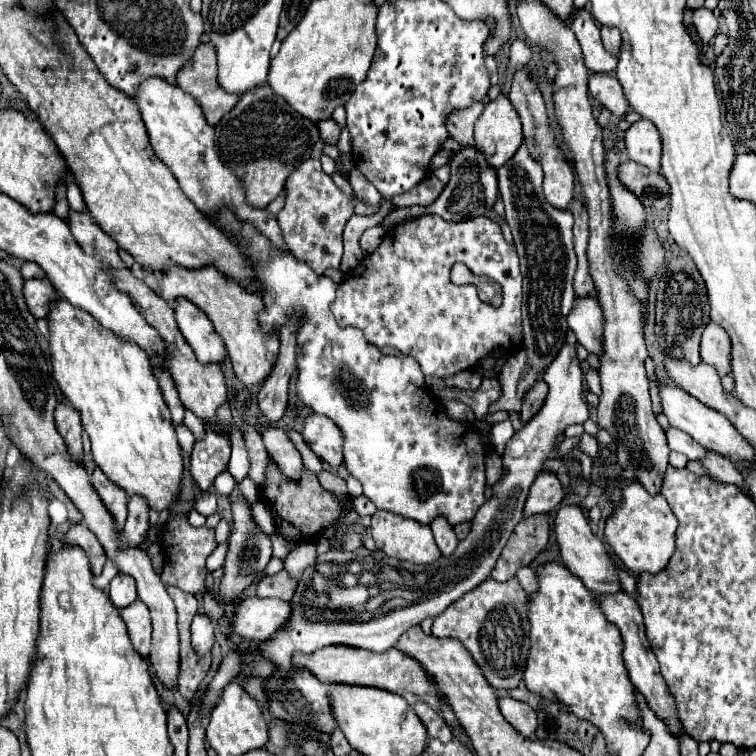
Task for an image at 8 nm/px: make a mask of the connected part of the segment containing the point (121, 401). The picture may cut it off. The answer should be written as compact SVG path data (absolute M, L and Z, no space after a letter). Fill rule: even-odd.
M63 298L51 304L47 326L53 378L69 404L81 412L95 464L129 496L145 496L153 510L169 508L179 494L183 460L147 354Z

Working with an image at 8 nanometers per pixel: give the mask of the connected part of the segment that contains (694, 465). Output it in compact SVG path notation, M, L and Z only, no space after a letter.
M707 452L701 460L689 460L687 468L701 476L713 476L715 480L723 480L729 484L739 484L743 488L743 480L739 480L739 472L735 472L735 466L723 458L717 452Z

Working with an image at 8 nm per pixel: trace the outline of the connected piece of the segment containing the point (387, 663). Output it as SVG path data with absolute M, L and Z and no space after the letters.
M327 646L313 654L295 654L293 658L295 666L303 666L317 680L321 682L339 682L339 684L363 684L363 686L375 686L393 694L403 696L411 706L415 702L427 702L437 714L443 714L443 708L447 706L447 698L437 692L437 682L433 676L429 676L421 664L417 664L415 658L403 654L397 648L389 648L387 652L371 652L363 648L353 646Z

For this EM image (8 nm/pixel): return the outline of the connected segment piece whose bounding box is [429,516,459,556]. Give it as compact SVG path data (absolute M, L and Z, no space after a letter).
M437 516L429 526L431 526L431 530L433 530L433 536L435 536L435 542L437 542L439 550L441 550L445 556L449 556L451 552L455 552L459 540L457 540L457 536L455 536L453 526L447 522L447 518L443 520L443 516Z

